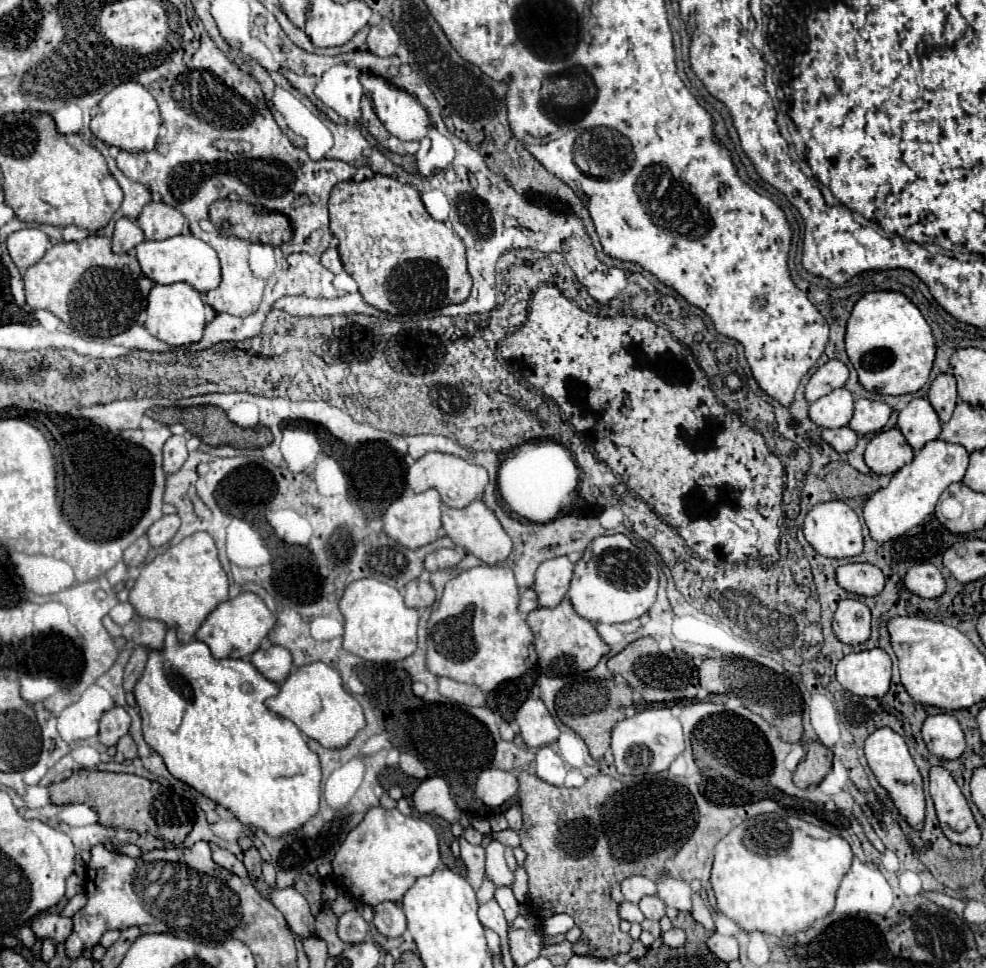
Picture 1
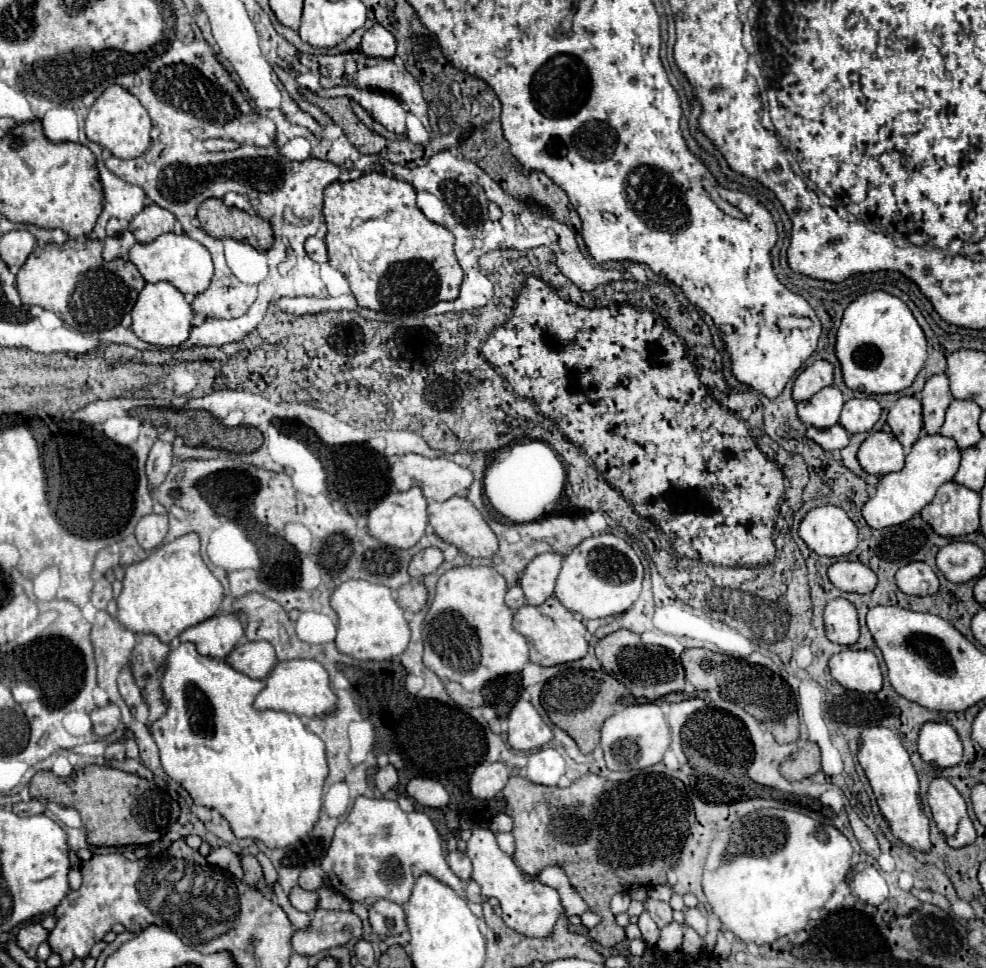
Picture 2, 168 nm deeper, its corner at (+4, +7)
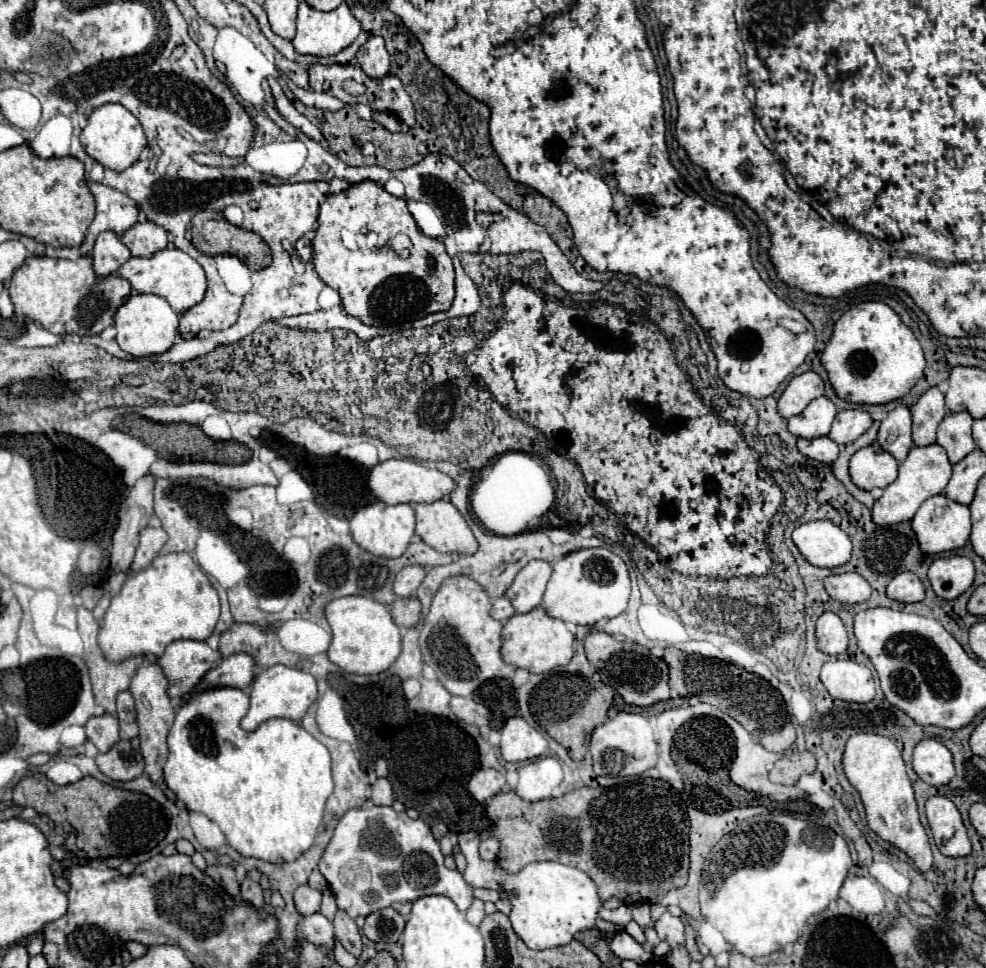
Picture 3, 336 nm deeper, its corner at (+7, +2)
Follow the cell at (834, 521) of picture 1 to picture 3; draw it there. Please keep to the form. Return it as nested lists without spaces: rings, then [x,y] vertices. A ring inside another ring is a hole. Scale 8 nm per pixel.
[[[811,521],[793,531],[801,555],[817,567],[835,569],[851,559],[851,539],[831,521]]]

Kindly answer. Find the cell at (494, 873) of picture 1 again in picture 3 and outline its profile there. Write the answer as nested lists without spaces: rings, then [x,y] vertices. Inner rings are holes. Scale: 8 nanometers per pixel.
[[[475,831],[461,833],[459,847],[467,859],[467,869],[463,873],[465,881],[473,887],[495,889],[501,897],[507,897],[513,903],[509,919],[515,933],[525,941],[527,947],[551,949],[567,945],[577,933],[593,929],[593,925],[601,919],[599,911],[603,909],[603,901],[597,895],[595,881],[585,871],[555,861],[541,861],[529,863],[523,871],[511,875],[501,871],[495,861],[483,861],[479,857],[479,835]]]

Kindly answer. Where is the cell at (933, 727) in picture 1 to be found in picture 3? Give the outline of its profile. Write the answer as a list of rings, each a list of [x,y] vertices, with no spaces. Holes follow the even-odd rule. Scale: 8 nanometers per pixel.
[[[923,739],[913,753],[913,771],[929,785],[947,785],[955,775],[953,757],[941,741]]]

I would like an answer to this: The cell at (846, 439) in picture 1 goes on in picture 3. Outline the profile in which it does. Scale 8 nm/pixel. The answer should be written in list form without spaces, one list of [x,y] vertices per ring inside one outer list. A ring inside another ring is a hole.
[[[817,437],[817,439],[811,439],[811,441],[799,439],[797,447],[805,457],[811,457],[811,459],[815,459],[819,463],[825,463],[825,465],[831,465],[839,455],[837,443],[831,441],[829,437]]]

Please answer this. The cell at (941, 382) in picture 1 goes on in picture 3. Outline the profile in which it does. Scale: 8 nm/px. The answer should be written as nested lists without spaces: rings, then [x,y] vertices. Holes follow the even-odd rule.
[[[931,387],[919,397],[913,411],[913,443],[917,447],[927,447],[935,443],[935,431],[943,417],[947,415],[945,397],[937,387]]]

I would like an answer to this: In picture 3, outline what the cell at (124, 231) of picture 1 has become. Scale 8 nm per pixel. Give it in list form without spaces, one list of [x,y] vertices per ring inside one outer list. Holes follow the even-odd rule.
[[[103,231],[93,247],[93,267],[97,277],[107,277],[117,273],[117,269],[129,261],[131,253],[121,243],[121,239],[113,231]]]

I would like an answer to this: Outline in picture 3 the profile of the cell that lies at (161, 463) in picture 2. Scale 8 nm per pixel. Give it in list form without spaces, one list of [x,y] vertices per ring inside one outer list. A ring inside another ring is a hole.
[[[145,475],[141,477],[119,509],[119,523],[113,533],[113,549],[111,549],[111,569],[127,571],[135,557],[137,541],[141,529],[149,525],[153,515],[153,485],[155,479]]]

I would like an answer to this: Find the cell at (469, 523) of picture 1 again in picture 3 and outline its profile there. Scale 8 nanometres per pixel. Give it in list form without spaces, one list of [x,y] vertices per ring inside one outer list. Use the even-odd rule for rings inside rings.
[[[449,499],[415,503],[413,509],[416,519],[413,541],[425,541],[441,553],[471,555],[477,551],[477,541],[469,525]]]

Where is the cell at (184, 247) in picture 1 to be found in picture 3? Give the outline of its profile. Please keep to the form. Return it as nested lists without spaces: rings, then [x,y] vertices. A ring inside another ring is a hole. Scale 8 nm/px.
[[[175,247],[157,251],[149,259],[147,257],[131,257],[125,265],[121,265],[119,275],[125,277],[137,293],[153,293],[153,295],[165,297],[175,313],[185,313],[191,307],[195,307],[197,303],[201,303],[205,297],[205,287],[207,287],[203,267],[195,259],[191,259],[187,253],[183,253]]]

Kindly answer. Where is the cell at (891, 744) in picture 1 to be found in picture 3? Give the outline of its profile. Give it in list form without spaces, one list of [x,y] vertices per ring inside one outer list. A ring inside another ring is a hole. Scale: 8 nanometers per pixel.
[[[857,733],[849,737],[843,753],[843,773],[861,795],[869,829],[883,841],[901,849],[909,859],[913,859],[919,871],[927,873],[933,865],[933,855],[927,833],[919,821],[913,787],[905,773],[901,751],[895,747],[895,743],[875,733]]]

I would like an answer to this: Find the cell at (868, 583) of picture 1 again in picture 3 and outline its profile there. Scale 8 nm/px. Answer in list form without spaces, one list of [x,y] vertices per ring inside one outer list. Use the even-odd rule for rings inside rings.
[[[859,573],[829,575],[825,579],[825,591],[829,593],[831,599],[847,605],[863,603],[871,597],[871,587]]]

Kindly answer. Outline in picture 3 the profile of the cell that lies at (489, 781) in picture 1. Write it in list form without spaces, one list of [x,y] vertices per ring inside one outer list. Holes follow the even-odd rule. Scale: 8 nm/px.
[[[479,769],[469,781],[469,793],[479,801],[487,801],[497,795],[505,785],[505,775],[497,769]]]

